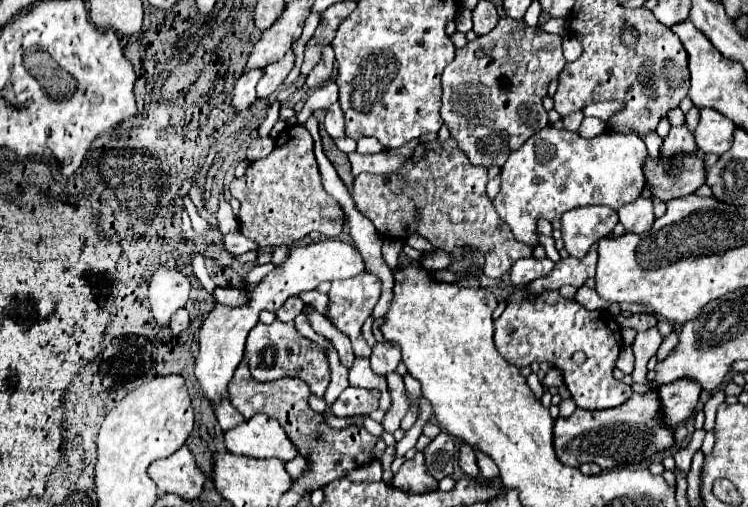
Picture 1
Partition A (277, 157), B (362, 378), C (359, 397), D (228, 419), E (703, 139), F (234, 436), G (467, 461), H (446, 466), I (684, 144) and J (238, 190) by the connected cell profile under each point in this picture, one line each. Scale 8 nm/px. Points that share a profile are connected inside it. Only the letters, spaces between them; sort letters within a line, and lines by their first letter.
A J
B
C
D
E
F
G
H
I

